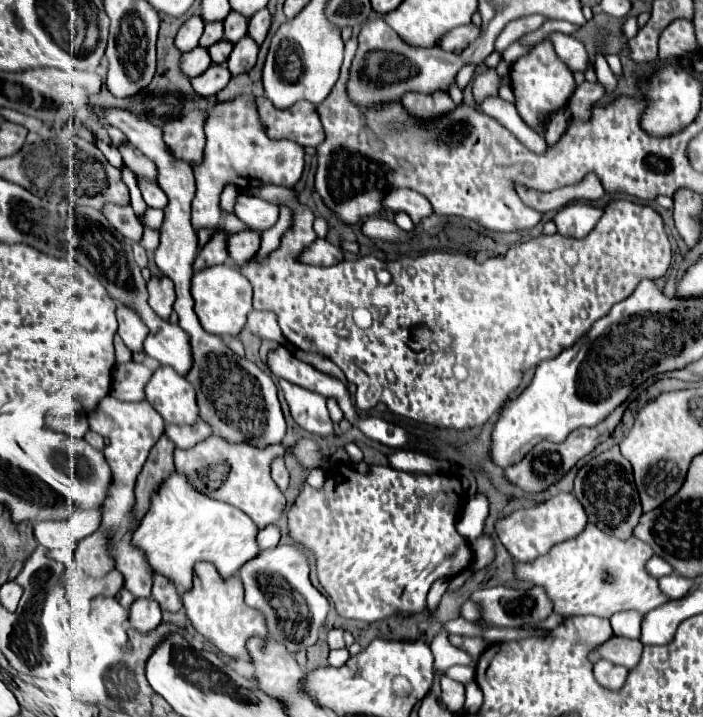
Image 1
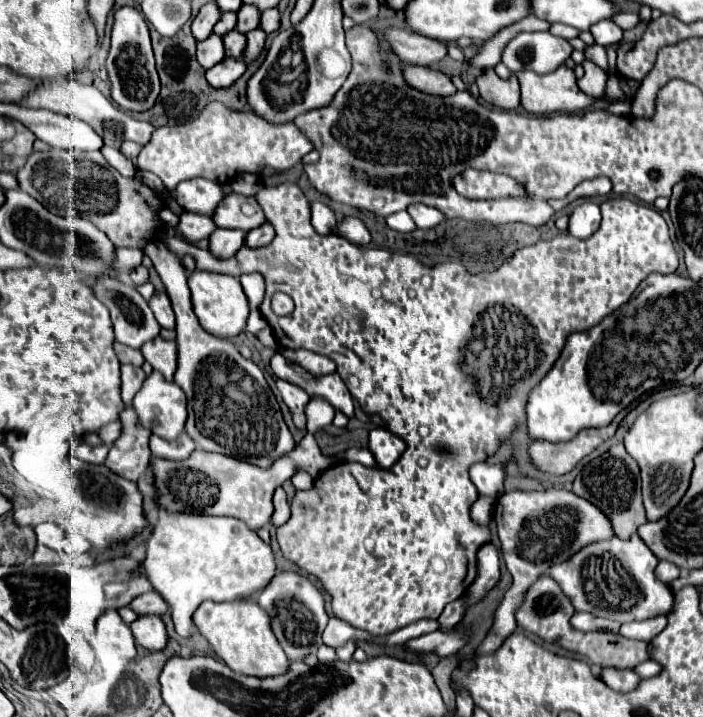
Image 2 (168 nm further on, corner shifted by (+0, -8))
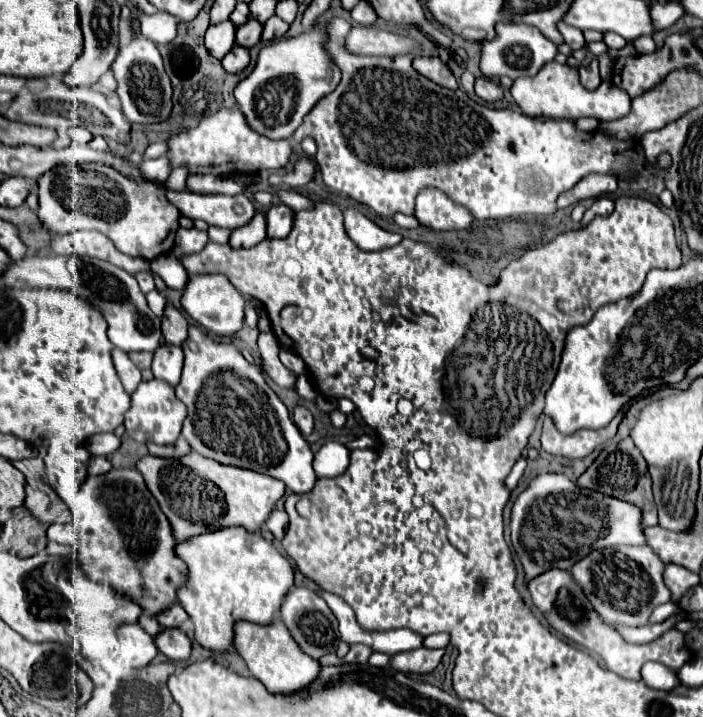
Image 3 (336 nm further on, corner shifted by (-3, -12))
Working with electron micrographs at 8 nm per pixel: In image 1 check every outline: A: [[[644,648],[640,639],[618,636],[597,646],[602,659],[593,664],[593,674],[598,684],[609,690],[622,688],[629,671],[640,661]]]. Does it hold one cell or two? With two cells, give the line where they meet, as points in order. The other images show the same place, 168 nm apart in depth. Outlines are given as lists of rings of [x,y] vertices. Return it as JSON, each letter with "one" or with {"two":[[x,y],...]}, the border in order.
{"A":{"two":[[602,658],[618,663],[628,671]]}}

